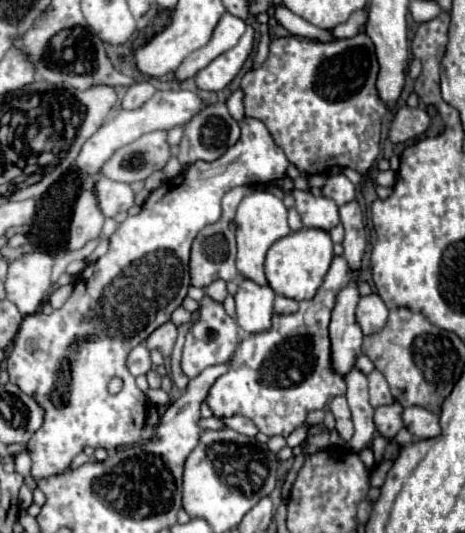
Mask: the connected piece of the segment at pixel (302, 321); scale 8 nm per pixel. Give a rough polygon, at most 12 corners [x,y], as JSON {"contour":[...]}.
{"contour":[[349,265],[271,329],[243,335],[209,389],[239,413],[289,437],[345,395],[329,319]]}

